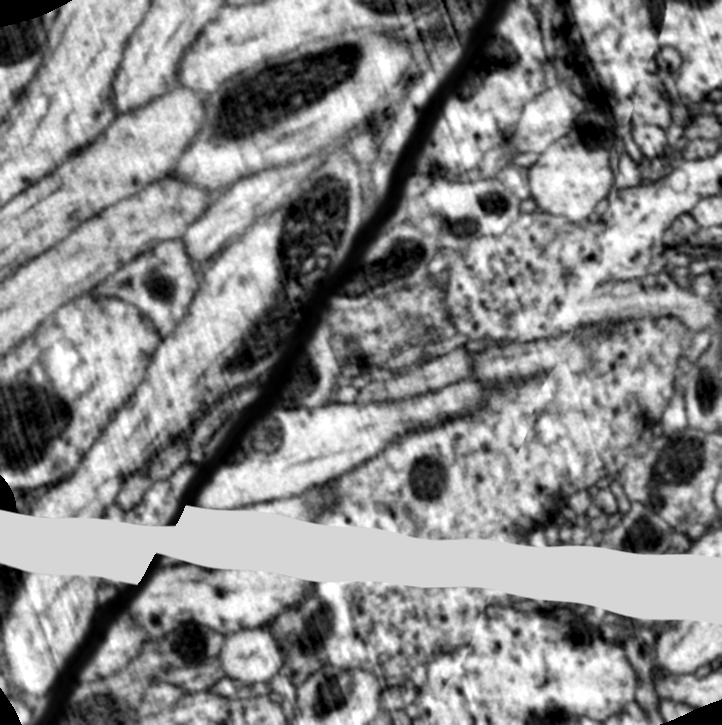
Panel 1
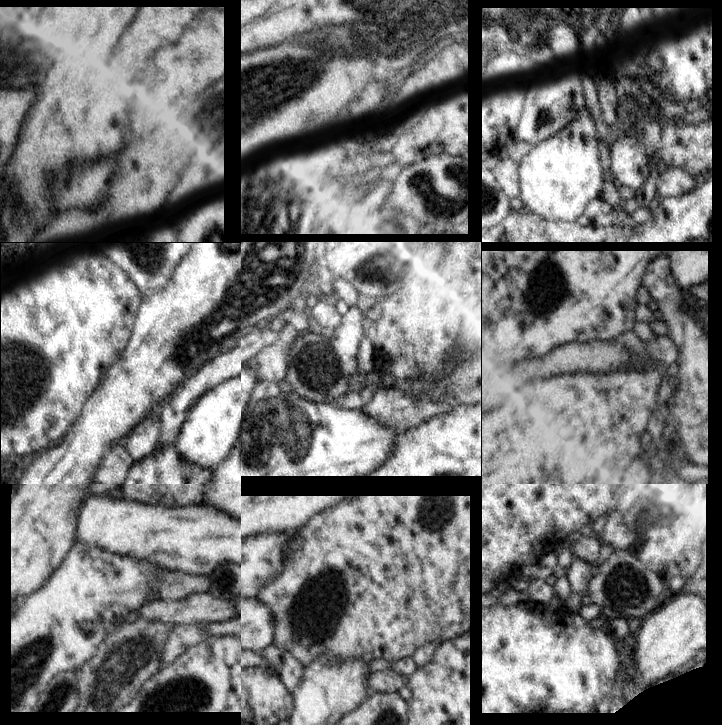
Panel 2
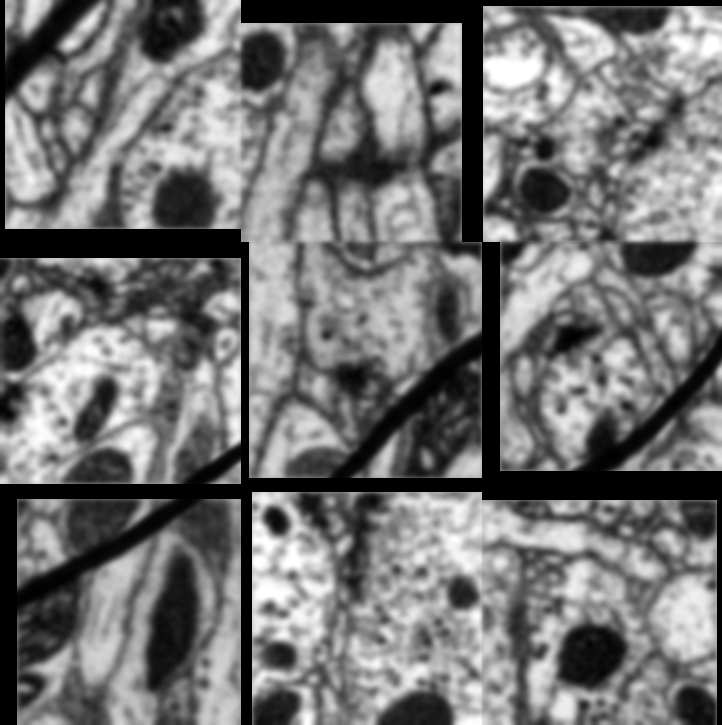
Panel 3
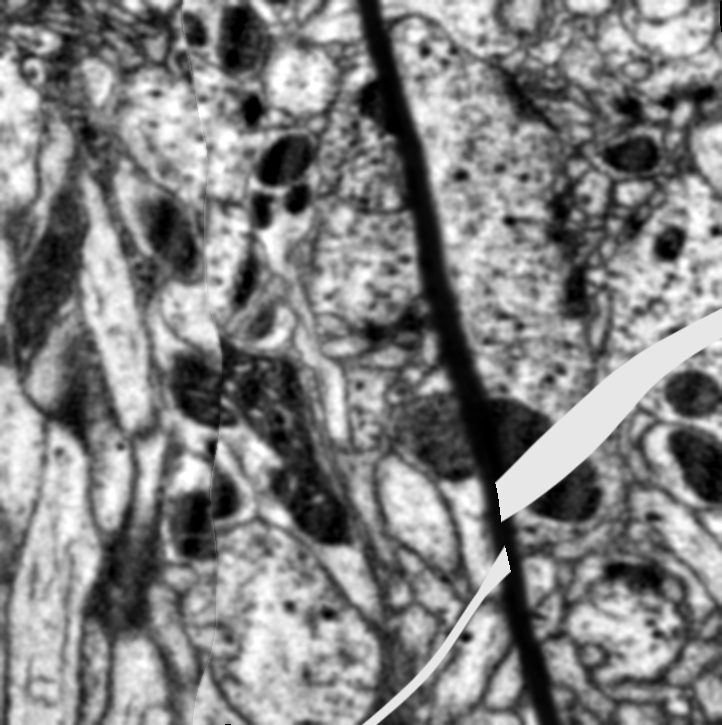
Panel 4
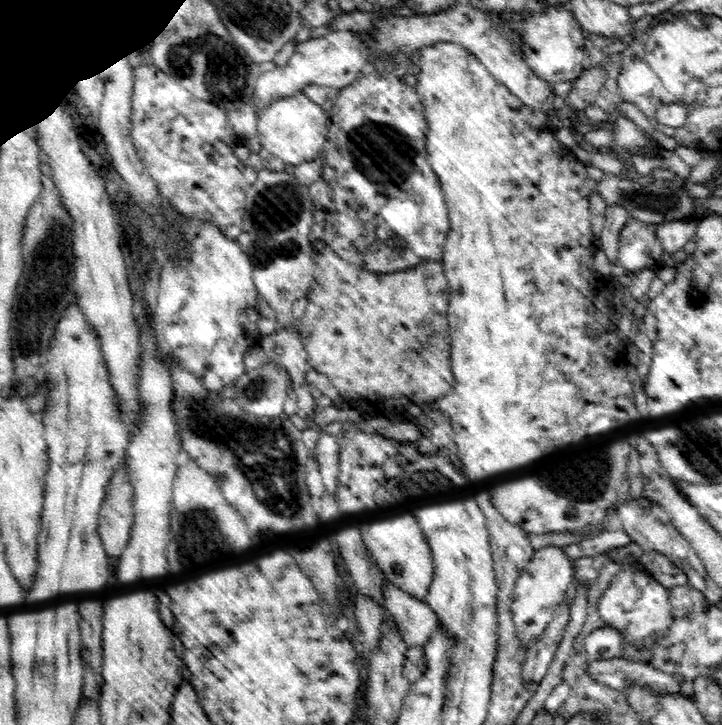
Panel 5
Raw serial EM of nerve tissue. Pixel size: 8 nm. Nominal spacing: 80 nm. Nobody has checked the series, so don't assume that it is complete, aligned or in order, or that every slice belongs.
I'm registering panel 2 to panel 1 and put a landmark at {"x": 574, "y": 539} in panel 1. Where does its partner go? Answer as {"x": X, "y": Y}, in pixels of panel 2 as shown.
{"x": 559, "y": 587}

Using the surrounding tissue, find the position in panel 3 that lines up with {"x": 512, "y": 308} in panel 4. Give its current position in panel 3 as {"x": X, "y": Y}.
{"x": 413, "y": 598}

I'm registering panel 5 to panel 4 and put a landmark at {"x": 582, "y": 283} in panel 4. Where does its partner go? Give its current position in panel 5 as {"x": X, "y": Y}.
{"x": 627, "y": 331}

